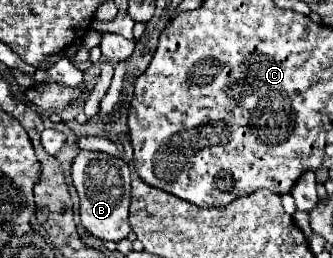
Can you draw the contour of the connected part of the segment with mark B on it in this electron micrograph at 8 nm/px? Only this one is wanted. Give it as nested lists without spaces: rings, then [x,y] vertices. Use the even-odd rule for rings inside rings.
[[[79,151],[71,167],[73,183],[81,199],[81,225],[101,241],[121,241],[131,233],[127,221],[131,199],[131,169],[125,161],[95,151]]]

